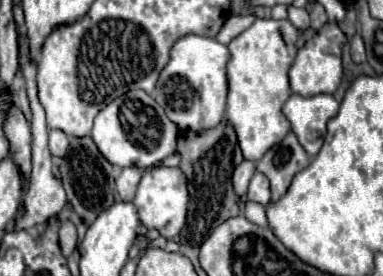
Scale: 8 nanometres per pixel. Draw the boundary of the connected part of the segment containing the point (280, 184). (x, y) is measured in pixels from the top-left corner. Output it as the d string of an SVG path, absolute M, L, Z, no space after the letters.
M288 133L282 143L274 145L264 153L260 161L256 161L256 169L264 173L270 179L270 189L272 189L272 203L276 199L284 197L294 175L304 171L308 167L310 159L302 145L298 143L294 133Z

